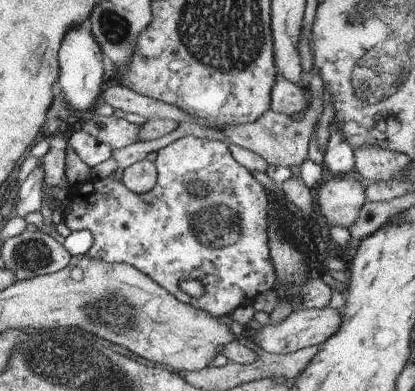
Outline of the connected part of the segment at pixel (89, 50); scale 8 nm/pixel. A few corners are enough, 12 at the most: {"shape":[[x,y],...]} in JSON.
{"shape":[[88,19],[65,35],[56,84],[75,113],[102,95],[106,58]]}

